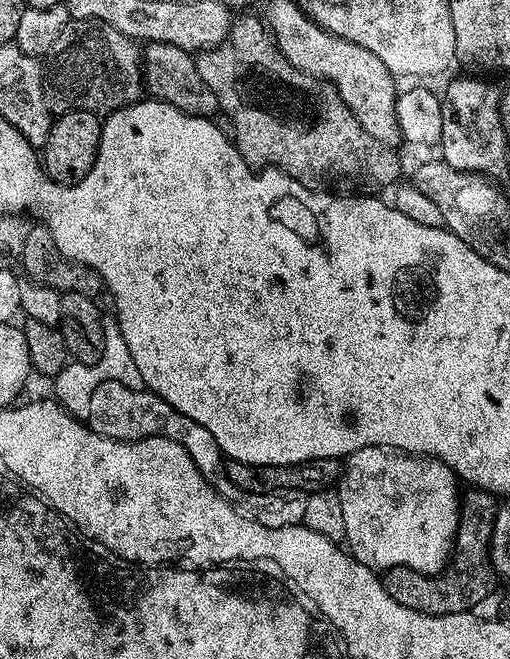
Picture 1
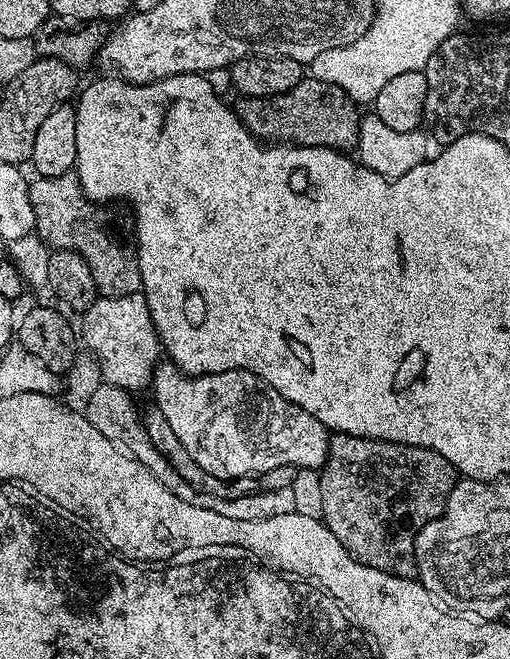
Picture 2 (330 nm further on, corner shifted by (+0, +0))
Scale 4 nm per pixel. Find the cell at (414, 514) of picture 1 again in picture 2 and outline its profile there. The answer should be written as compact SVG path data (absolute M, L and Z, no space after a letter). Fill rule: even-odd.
M171 362L157 363L156 372L152 375L150 393L154 399L154 407L162 410L162 418L174 430L174 435L182 441L183 448L190 453L190 458L206 470L206 474L214 474L214 478L225 482L236 482L242 477L259 478L264 472L278 466L302 468L324 467L328 457L329 429L324 427L314 414L306 414L298 406L294 406L278 390L264 392L264 381L245 368L226 370L228 376L220 376L211 372L205 376L185 376L178 365ZM260 420L268 420L264 424L264 436L260 436Z

